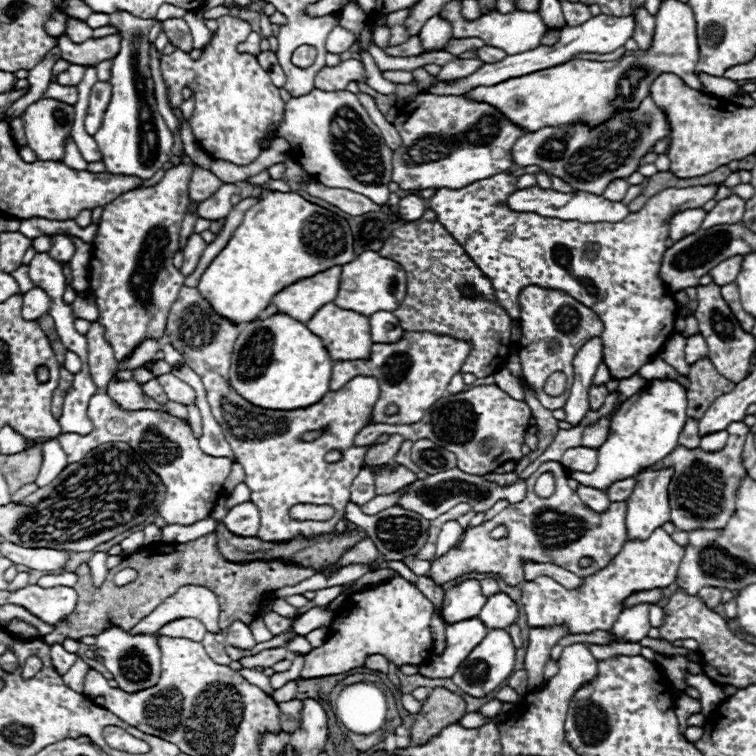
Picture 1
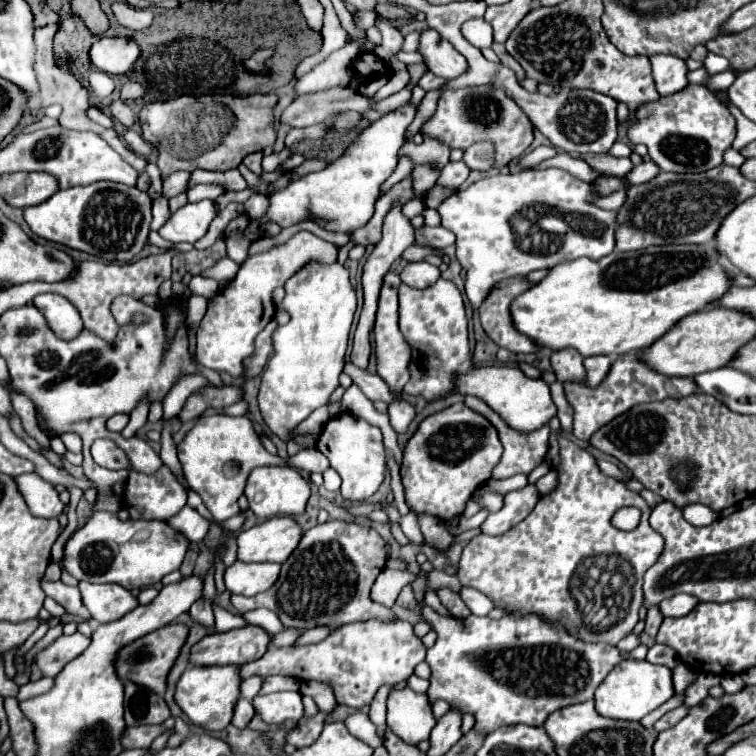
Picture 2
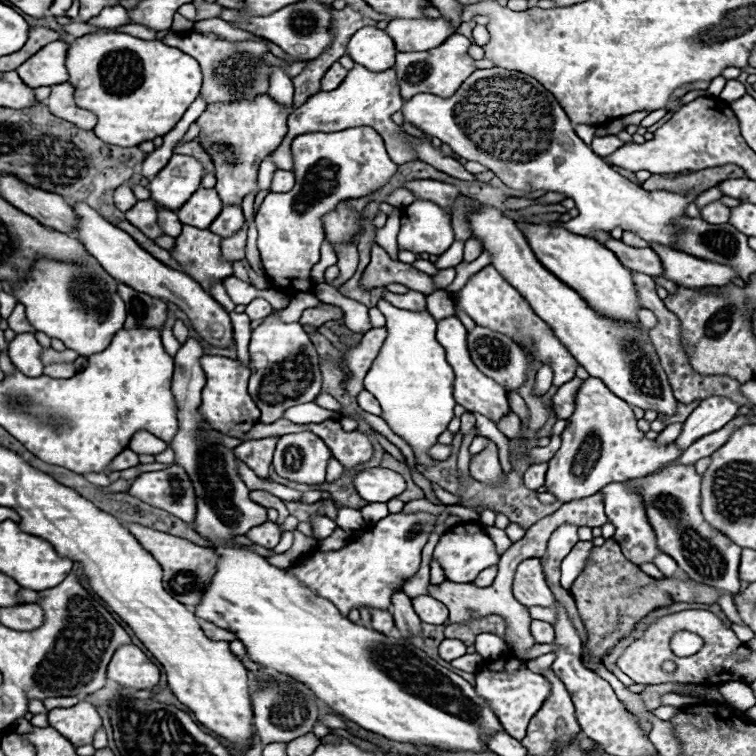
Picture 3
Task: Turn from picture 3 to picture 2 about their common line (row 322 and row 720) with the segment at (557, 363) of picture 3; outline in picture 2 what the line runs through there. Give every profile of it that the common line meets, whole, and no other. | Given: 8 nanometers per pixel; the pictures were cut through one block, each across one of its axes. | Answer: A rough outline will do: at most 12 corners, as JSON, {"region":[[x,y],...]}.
{"region":[[422,606],[430,702],[542,726],[622,660],[542,618]]}

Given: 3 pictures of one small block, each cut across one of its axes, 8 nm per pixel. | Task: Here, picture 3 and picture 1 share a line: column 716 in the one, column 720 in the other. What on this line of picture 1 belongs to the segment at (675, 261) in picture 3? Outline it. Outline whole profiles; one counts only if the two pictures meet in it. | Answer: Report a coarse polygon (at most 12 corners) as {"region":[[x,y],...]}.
{"region":[[728,258],[720,262],[710,276],[718,286],[736,280],[740,258]]}

